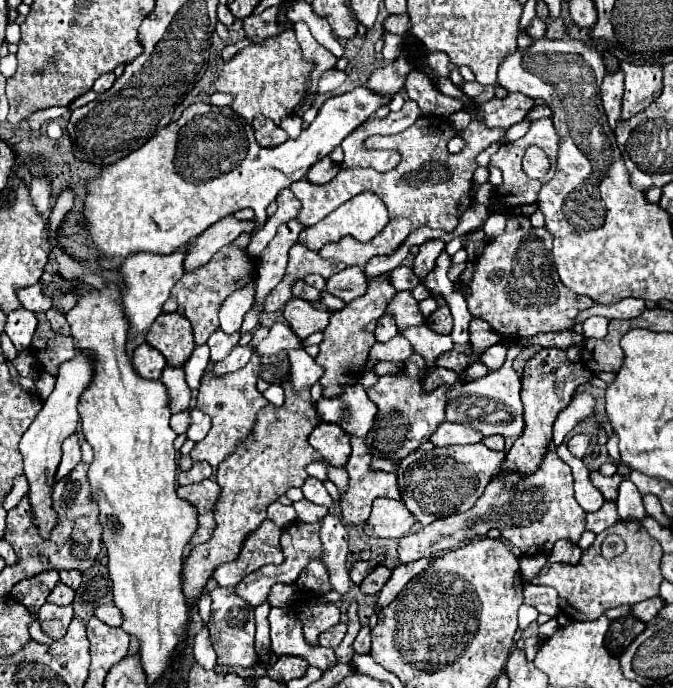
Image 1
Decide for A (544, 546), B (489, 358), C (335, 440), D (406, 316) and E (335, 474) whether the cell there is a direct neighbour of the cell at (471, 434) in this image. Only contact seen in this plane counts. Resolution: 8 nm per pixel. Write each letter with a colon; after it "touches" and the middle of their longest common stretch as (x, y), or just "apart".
A: apart
B: apart
C: apart
D: apart
E: apart

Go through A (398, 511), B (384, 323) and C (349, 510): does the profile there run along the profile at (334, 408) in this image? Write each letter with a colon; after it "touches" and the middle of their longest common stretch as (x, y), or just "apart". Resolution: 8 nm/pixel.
A: apart
B: apart
C: touches (357, 436)

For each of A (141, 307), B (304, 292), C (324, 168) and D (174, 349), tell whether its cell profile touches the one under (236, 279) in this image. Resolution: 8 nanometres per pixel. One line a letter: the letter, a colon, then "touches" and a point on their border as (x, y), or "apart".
A: touches (176, 283)
B: apart
C: apart
D: touches (191, 328)

